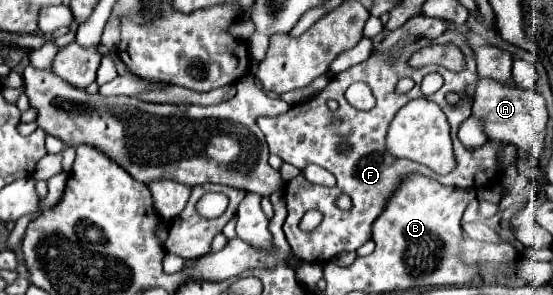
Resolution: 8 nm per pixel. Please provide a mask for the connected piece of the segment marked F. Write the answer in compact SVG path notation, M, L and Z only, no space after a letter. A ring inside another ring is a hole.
M444 32L438 40L430 42L426 38L418 40L416 44L404 48L404 54L402 58L396 62L396 64L388 64L384 56L378 56L378 54L372 54L366 62L358 64L358 66L352 66L350 70L334 76L328 86L318 92L314 98L310 98L308 102L302 102L302 104L296 104L292 106L288 112L276 116L276 118L268 118L268 116L262 116L258 118L258 128L264 132L266 140L268 140L268 146L270 146L270 152L280 156L284 162L296 166L298 170L302 170L304 166L308 164L318 164L322 168L326 168L328 172L334 174L336 178L336 188L328 188L328 186L322 186L322 184L312 184L308 182L302 174L298 174L296 178L292 178L288 184L286 184L286 208L288 208L288 216L284 220L284 234L286 234L286 240L292 248L292 252L304 260L304 262L314 262L314 264L326 264L330 262L334 256L338 256L340 252L350 252L350 250L358 250L366 240L370 240L370 224L374 222L374 218L382 212L388 196L392 194L392 190L396 188L396 184L400 182L400 178L408 172L420 172L420 174L426 174L426 176L432 176L434 180L438 180L440 184L444 186L456 186L456 188L474 188L476 186L476 176L480 172L480 182L482 186L486 184L494 184L498 180L498 150L500 150L500 142L492 142L488 140L482 148L478 150L466 150L460 140L458 140L458 128L460 124L464 122L464 118L470 116L470 108L472 108L472 96L474 96L474 88L476 88L476 62L474 62L474 54L472 54L472 48L466 44L466 38L462 36L462 32ZM430 44L456 44L460 46L462 54L466 54L466 68L460 70L460 72L450 72L450 70L444 70L442 66L424 66L424 68L412 68L408 64L408 58L418 52L420 48L424 46L430 46ZM430 72L438 72L442 78L444 78L444 84L442 88L430 96L432 102L436 102L448 116L448 122L452 126L452 142L454 142L454 154L456 154L456 168L446 174L446 176L438 176L436 172L432 172L430 168L426 166L420 166L412 160L398 160L398 158L392 158L390 154L386 154L386 146L384 146L384 136L386 136L386 130L388 130L388 124L390 120L394 118L394 114L410 100L414 98L422 98L422 92L420 92L420 82L426 74ZM400 78L414 78L416 86L404 94L404 96L398 96L394 92L396 88L396 82ZM352 82L366 82L370 88L372 88L372 94L376 98L376 106L368 112L362 112L362 110L356 110L352 108L346 98L344 98L344 92L346 88L352 84ZM450 92L456 92L460 94L460 102L458 104L448 104L446 96ZM326 100L336 100L338 102L338 110L332 112L328 106L326 106ZM342 144L348 144L348 150L340 152L340 146ZM338 192L344 192L352 198L352 210L348 212L342 212L334 206L334 198ZM308 210L318 210L322 212L322 222L316 230L312 232L304 232L300 230L300 220L302 216L308 212Z

